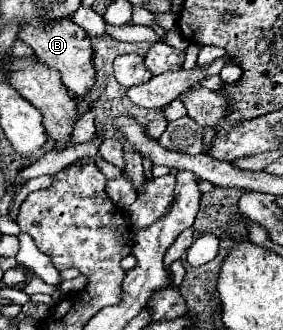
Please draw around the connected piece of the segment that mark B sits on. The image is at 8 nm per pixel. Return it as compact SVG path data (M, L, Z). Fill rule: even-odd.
M60 18L50 24L38 24L38 26L24 24L18 32L18 38L34 50L34 54L40 62L44 62L46 66L52 66L60 72L62 84L66 86L66 90L72 96L86 96L90 92L96 70L92 64L90 38L78 24L74 24L70 18Z

